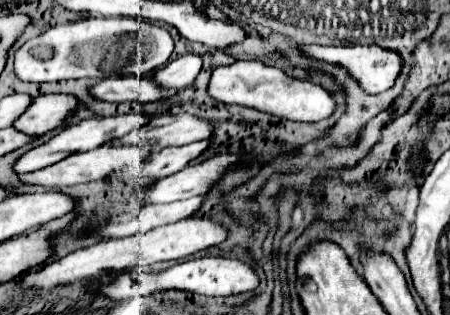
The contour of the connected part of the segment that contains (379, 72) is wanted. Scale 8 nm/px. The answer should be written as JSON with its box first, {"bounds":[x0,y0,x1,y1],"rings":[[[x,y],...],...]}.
{"bounds":[299,44,403,94],"rings":[[[313,44],[313,46],[299,46],[299,48],[309,58],[345,66],[351,72],[351,76],[355,76],[357,82],[369,94],[379,94],[379,92],[389,90],[395,84],[395,80],[399,78],[401,68],[403,68],[403,60],[395,50],[387,50],[387,48],[381,48],[377,44],[359,44],[359,46],[315,46]]]}

